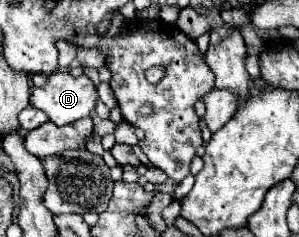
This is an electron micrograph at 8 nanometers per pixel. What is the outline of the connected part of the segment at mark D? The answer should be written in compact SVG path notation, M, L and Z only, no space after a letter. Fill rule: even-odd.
M66 70L52 72L42 88L30 94L30 106L42 110L54 124L64 126L88 116L98 100L98 92L88 76L70 76Z

